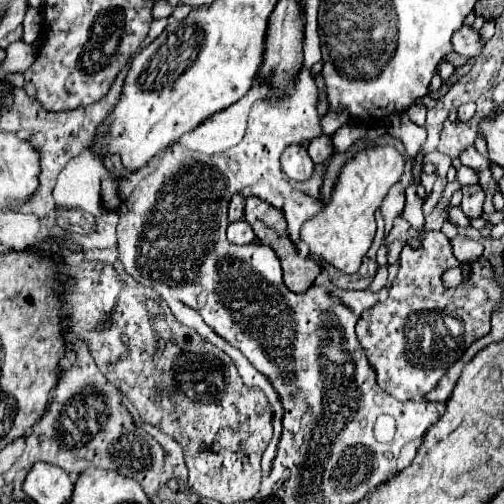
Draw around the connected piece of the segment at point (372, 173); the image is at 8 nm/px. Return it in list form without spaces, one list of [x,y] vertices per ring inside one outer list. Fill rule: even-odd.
[[[373,146],[349,160],[339,174],[331,202],[301,228],[301,238],[309,244],[311,254],[325,258],[341,272],[357,272],[375,236],[375,210],[381,206],[389,188],[401,178],[403,166],[405,156],[393,146]]]

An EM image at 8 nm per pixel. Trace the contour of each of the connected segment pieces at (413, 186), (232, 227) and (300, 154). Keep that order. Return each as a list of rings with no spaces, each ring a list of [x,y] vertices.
[[[413,180],[411,184],[409,184],[409,188],[405,190],[405,194],[407,194],[407,202],[405,202],[405,210],[403,210],[403,218],[409,222],[409,224],[413,224],[413,228],[421,228],[423,226],[423,210],[421,210],[421,206],[423,206],[423,198],[419,198],[417,196],[417,180]]]
[[[237,220],[237,222],[229,224],[227,238],[233,244],[251,244],[255,240],[255,232],[251,230],[251,226],[245,220]]]
[[[291,144],[281,154],[281,168],[295,182],[305,182],[305,180],[313,178],[313,172],[315,172],[315,164],[313,164],[307,148],[303,148],[301,144]]]

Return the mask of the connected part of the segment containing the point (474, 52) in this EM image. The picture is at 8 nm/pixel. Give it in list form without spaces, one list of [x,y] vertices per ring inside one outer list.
[[[463,26],[453,34],[453,50],[465,58],[477,58],[483,52],[481,34],[471,26]]]

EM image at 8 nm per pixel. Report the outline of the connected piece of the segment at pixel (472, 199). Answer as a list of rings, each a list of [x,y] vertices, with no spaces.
[[[463,186],[463,202],[461,202],[461,210],[469,216],[469,218],[479,218],[483,214],[483,202],[485,202],[485,192],[481,186]]]

